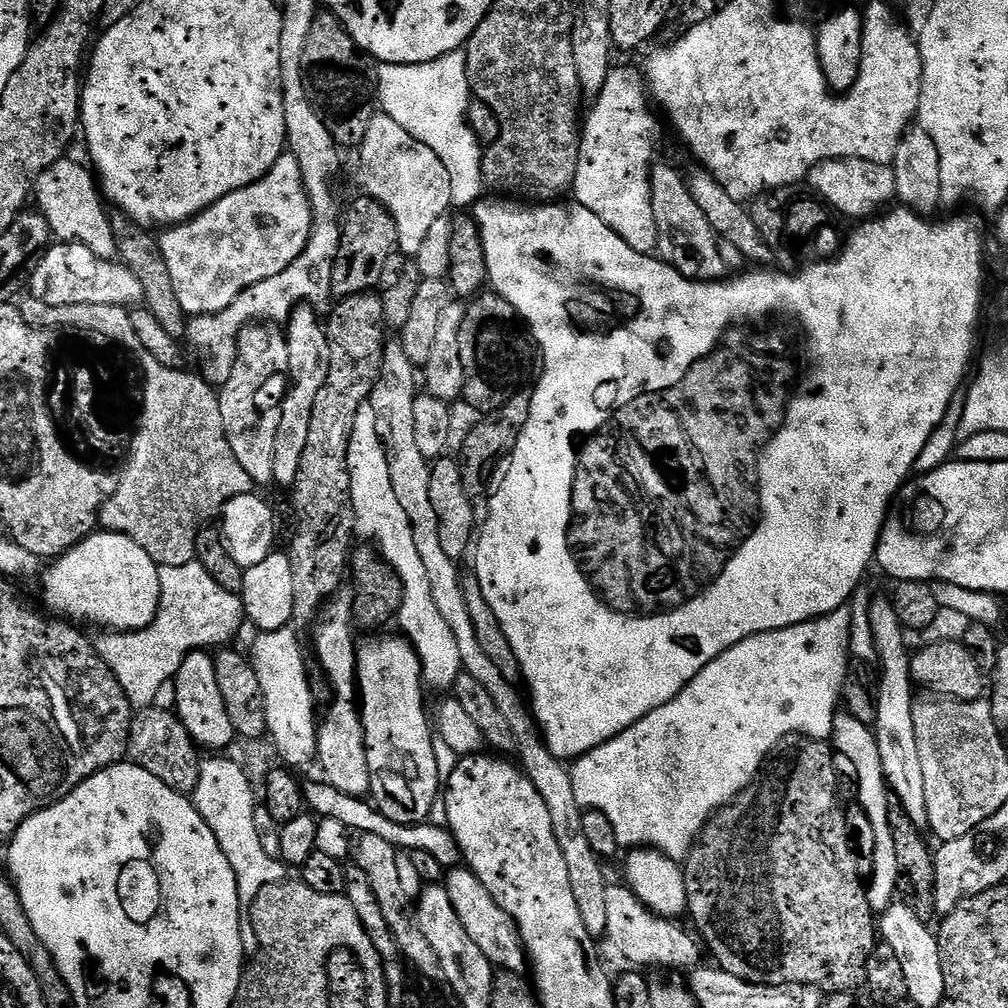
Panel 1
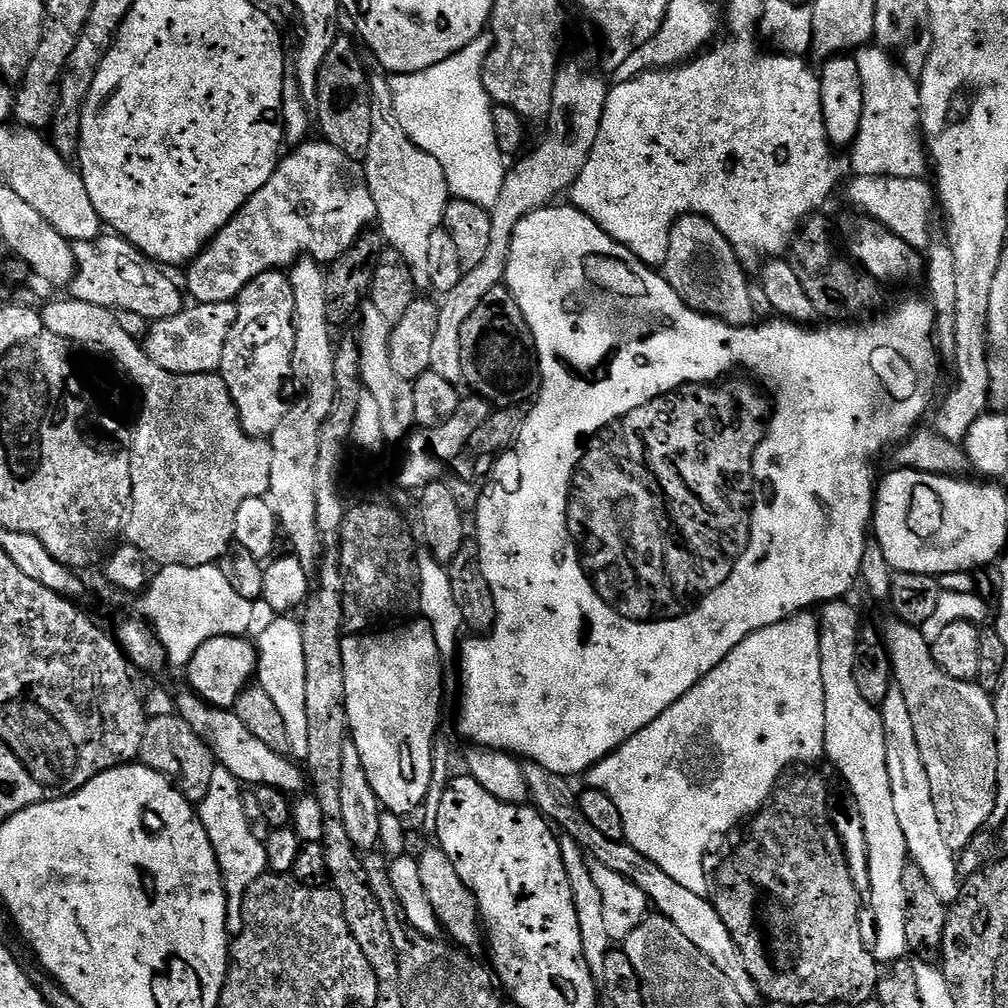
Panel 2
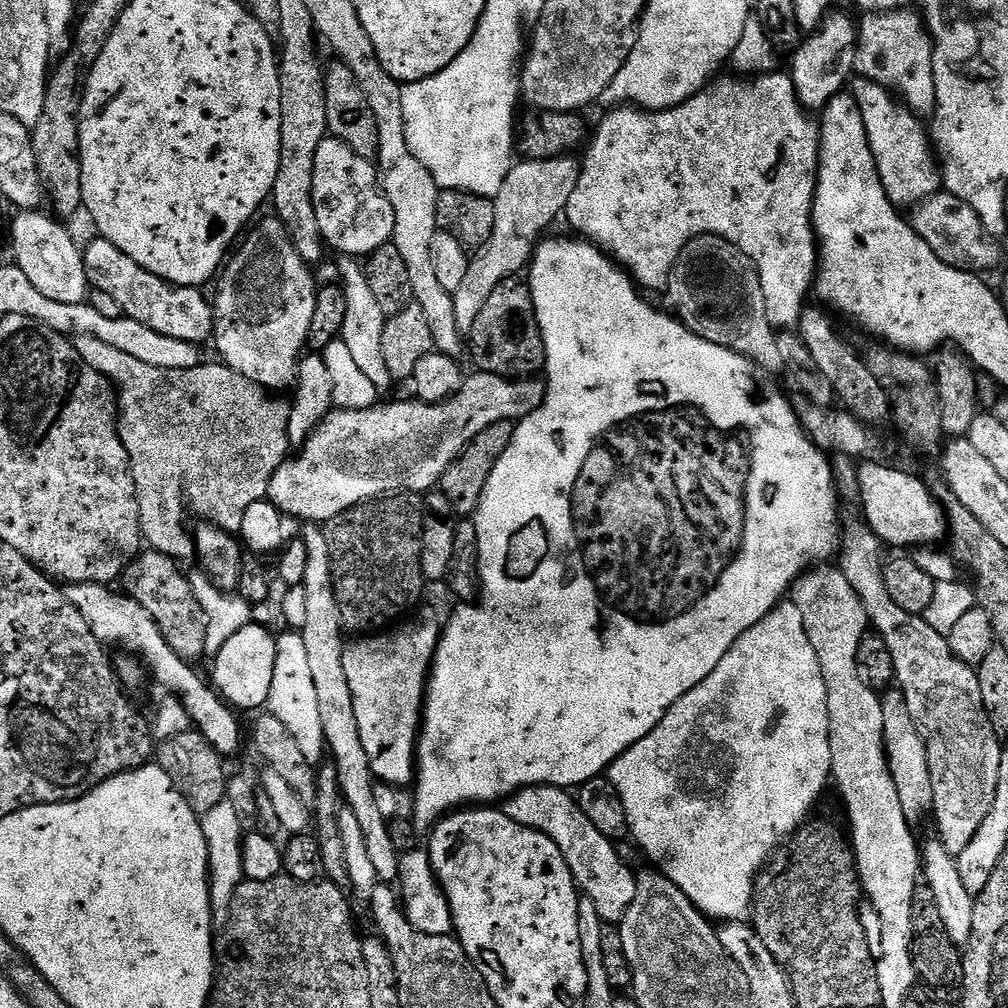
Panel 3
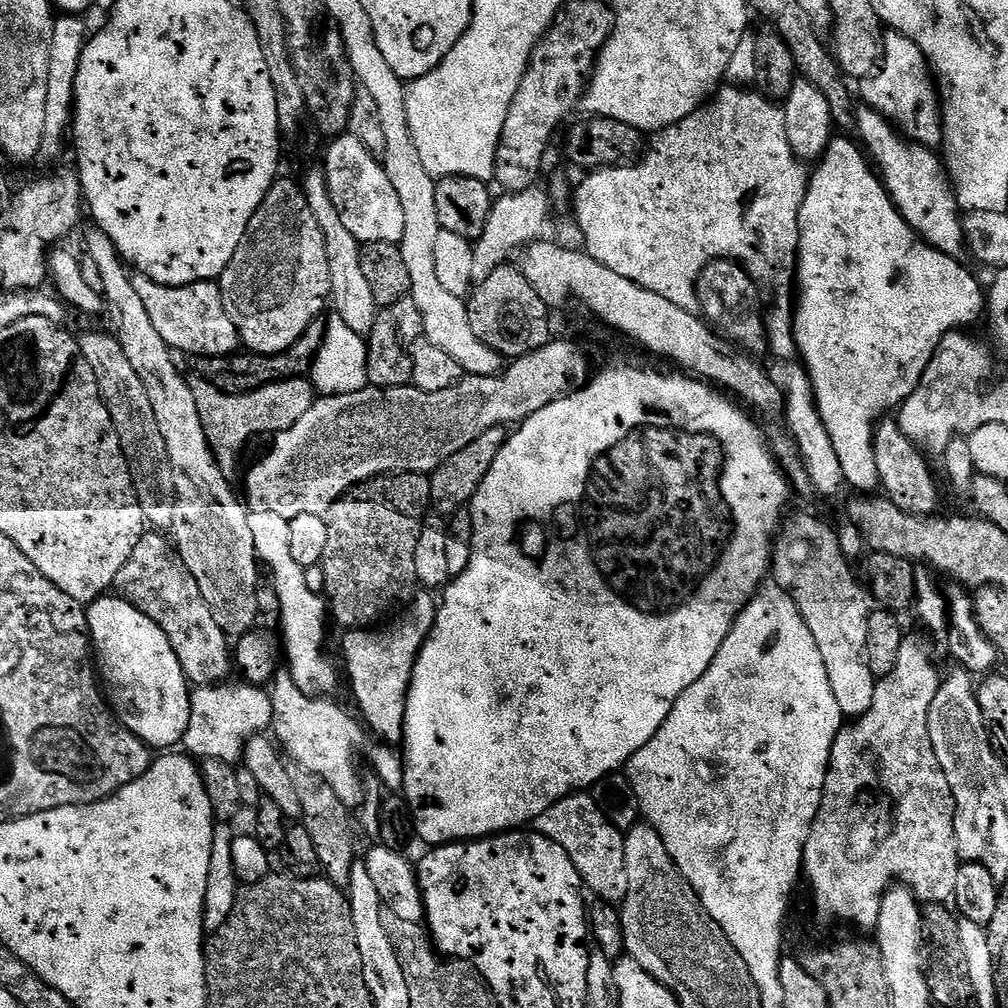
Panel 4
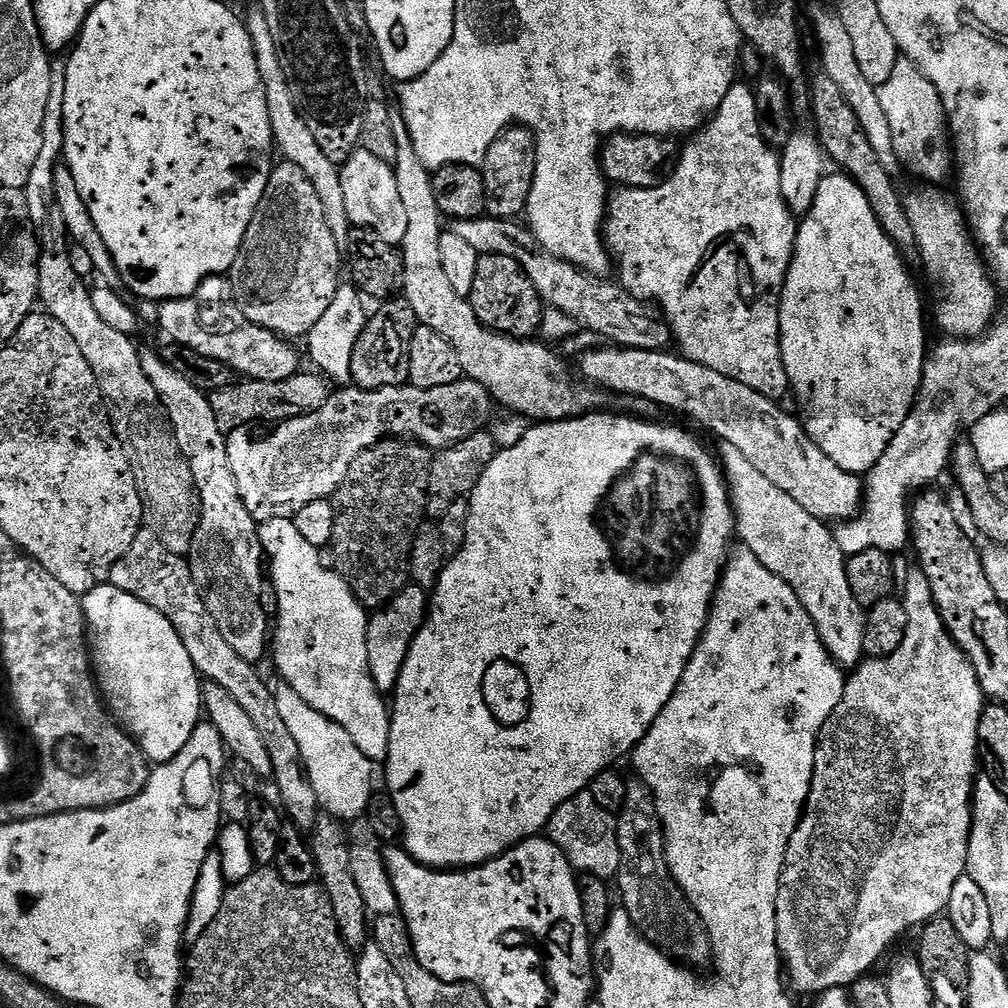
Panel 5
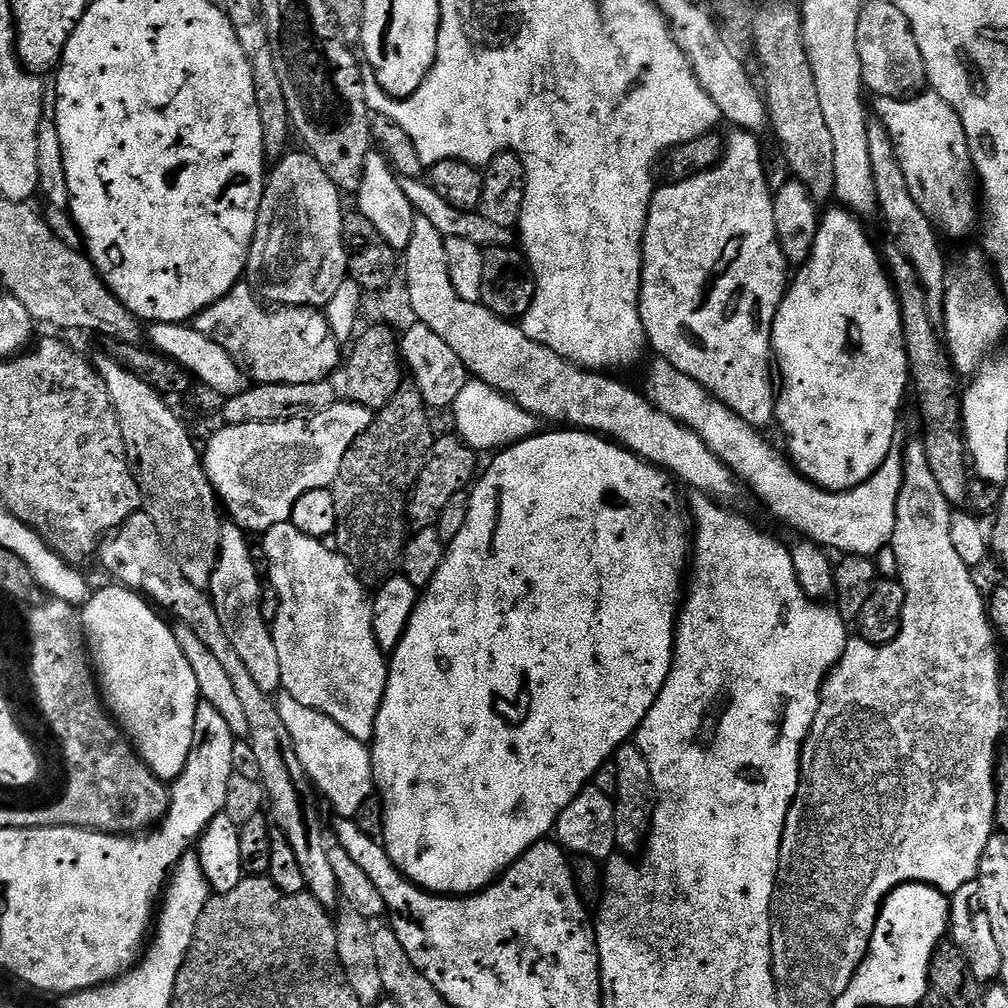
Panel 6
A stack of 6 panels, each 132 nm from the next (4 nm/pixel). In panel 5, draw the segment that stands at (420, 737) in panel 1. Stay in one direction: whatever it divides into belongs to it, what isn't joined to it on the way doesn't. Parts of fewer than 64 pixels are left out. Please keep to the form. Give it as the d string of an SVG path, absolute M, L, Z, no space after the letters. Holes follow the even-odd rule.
M409 582L389 604L375 609L369 615L366 630L366 654L370 658L370 674L380 692L395 693L396 683L402 674L402 666L406 662L406 654L410 650L418 630L424 625L424 619L428 616L429 603L429 593Z

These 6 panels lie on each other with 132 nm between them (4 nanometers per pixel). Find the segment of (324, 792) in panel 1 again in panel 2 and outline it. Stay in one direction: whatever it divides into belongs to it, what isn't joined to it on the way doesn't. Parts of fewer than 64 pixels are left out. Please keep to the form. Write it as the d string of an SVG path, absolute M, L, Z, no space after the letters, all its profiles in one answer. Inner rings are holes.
M184 690L184 693L178 696L178 715L186 722L186 726L190 726L190 730L194 730L194 734L198 734L198 738L202 738L202 742L208 744L217 765L230 770L230 774L234 774L234 778L239 780L241 785L265 784L289 794L300 794L305 791L305 769L295 759L270 750L270 746L266 746L262 738L254 738L254 734L246 730L242 718L238 718L234 710L214 708L195 692Z

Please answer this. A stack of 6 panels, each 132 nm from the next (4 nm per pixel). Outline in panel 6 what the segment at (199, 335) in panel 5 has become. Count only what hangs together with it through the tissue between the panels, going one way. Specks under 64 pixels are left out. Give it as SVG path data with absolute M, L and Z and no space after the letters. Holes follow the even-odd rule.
M247 282L234 285L221 300L214 302L206 311L198 313L194 327L202 334L208 335L218 346L222 346L247 379L256 384L305 384L328 380L331 372L342 364L342 344L331 332L325 313L321 309L284 306L279 310L269 310L252 285Z

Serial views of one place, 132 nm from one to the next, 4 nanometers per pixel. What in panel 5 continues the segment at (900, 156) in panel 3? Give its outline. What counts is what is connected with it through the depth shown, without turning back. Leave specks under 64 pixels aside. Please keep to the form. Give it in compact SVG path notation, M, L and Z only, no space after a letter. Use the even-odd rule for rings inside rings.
M920 186L912 193L904 196L906 214L910 214L910 226L914 226L914 238L916 245L920 248L920 264L922 268L932 275L934 283L940 287L940 301L936 304L936 320L940 328L952 338L979 338L992 327L1001 307L998 289L991 276L988 275L988 268L984 265L984 257L980 255L980 249L976 247L976 239L972 237L972 230L962 211L961 205L955 199L952 200L946 193L940 192L936 186Z

